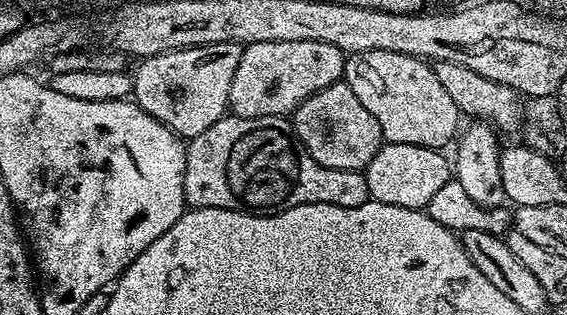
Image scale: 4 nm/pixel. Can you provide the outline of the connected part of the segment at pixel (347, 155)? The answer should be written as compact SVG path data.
M345 80L334 82L301 102L292 111L292 133L316 164L337 170L365 171L372 156L384 145L380 124L360 104L356 92L348 88Z

